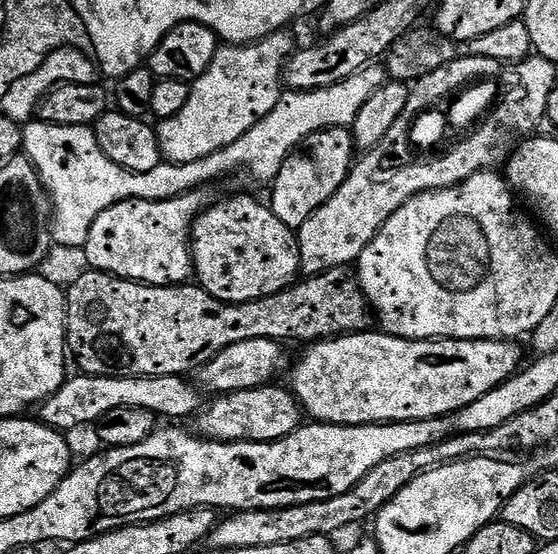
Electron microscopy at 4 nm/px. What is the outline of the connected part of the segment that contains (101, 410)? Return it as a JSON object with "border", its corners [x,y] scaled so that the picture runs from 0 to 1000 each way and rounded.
{"border":[[[127,677],[116,693],[77,722],[65,751],[88,773],[124,776],[167,767],[183,756],[194,740],[208,733],[251,733],[274,744],[278,753],[341,751],[357,742],[355,715],[341,702],[337,684],[324,679],[156,679]]]}

